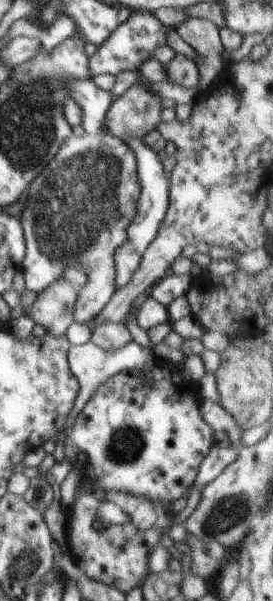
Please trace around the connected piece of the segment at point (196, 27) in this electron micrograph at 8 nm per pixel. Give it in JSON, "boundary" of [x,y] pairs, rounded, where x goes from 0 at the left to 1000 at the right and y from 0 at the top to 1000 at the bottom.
{"boundary":[[[703,28],[652,43],[645,53],[729,93],[718,101],[733,121],[725,145],[740,155],[769,150],[824,110],[810,98],[821,80],[806,68],[799,45],[777,35]]]}

